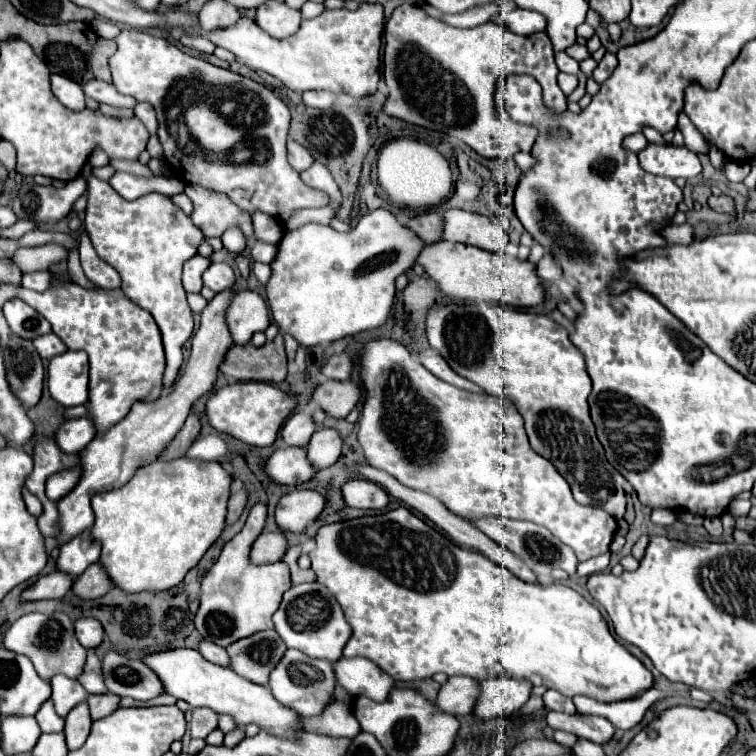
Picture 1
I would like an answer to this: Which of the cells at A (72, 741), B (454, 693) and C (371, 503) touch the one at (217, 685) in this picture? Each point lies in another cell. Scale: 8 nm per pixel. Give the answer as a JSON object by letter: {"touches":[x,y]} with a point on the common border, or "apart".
{"A":"apart","B":"apart","C":"apart"}

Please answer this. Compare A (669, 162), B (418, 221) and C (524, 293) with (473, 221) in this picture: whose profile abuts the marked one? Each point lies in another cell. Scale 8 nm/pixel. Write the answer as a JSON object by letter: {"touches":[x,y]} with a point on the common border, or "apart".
{"A":"apart","B":{"touches":[441,224]},"C":{"touches":[468,244]}}

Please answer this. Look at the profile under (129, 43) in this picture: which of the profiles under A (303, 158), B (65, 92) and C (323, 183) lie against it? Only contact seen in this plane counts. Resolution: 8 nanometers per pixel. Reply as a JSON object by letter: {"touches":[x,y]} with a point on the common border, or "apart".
{"A":{"touches":[293,168]},"B":"apart","C":{"touches":[314,187]}}

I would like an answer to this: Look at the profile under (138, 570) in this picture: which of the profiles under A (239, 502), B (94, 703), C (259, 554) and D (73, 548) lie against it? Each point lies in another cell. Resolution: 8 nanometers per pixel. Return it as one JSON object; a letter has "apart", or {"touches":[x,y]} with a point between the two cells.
{"A":{"touches":[226,514]},"B":"apart","C":"apart","D":{"touches":[97,543]}}

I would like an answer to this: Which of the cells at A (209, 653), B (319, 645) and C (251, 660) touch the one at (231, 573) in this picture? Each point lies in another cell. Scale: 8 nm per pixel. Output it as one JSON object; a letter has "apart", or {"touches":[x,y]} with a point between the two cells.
{"A":{"touches":[214,643]},"B":{"touches":[278,607]},"C":{"touches":[249,635]}}

